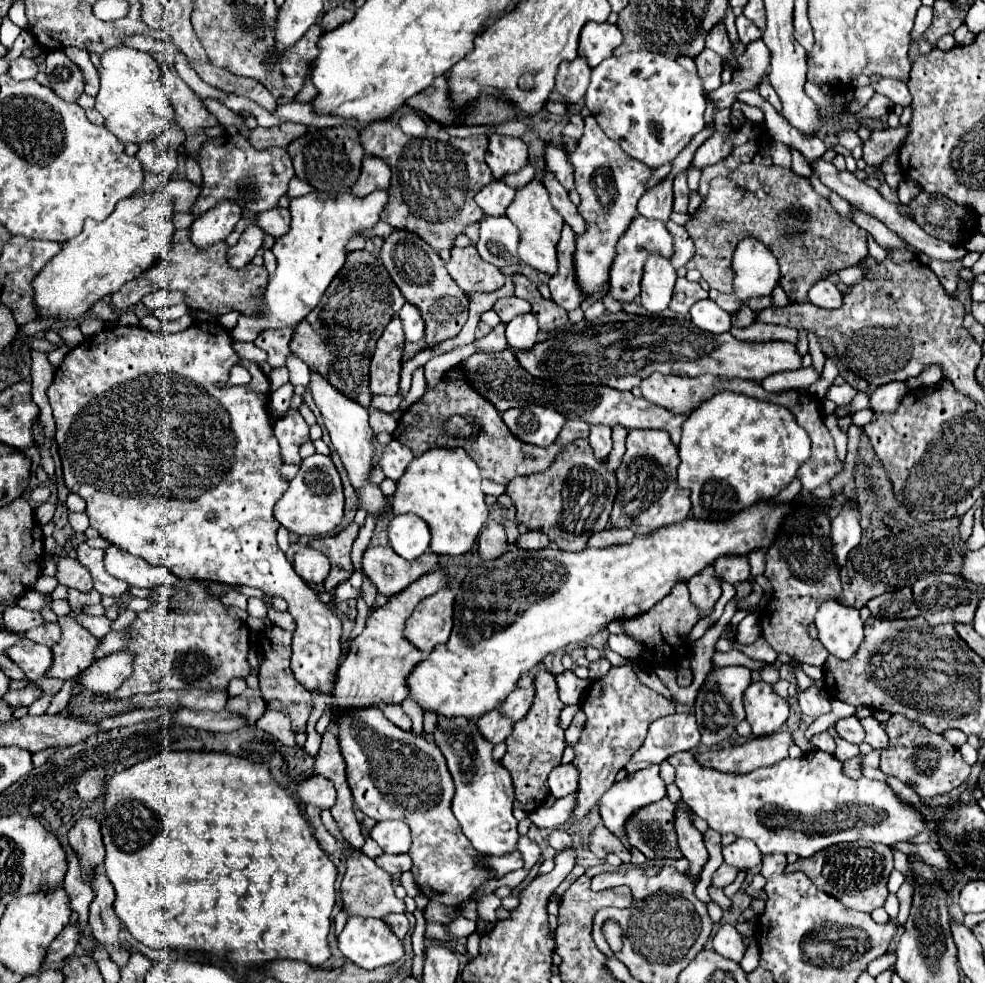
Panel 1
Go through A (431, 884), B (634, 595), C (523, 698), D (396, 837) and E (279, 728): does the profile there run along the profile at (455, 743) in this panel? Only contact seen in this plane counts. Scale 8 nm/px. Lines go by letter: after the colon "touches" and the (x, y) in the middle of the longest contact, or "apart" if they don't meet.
A: touches (453, 798)
B: touches (457, 716)
C: apart
D: apart
E: apart

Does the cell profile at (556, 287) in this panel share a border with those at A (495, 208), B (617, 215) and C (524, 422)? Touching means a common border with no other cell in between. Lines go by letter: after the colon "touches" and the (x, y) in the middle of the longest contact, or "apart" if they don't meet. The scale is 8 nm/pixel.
A: apart
B: touches (575, 270)
C: apart

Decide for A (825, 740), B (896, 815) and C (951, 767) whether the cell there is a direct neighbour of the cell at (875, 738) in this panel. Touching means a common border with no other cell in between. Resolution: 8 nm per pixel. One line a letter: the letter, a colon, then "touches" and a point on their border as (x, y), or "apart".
A: apart
B: apart
C: touches (887, 737)

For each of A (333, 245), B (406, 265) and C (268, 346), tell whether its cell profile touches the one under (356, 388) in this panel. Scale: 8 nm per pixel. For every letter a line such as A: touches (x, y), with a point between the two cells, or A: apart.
A: touches (324, 293)
B: touches (391, 277)
C: touches (290, 341)

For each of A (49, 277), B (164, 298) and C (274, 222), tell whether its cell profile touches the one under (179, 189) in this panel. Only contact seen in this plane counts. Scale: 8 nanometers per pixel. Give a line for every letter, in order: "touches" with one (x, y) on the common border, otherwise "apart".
A: touches (168, 196)
B: apart
C: apart

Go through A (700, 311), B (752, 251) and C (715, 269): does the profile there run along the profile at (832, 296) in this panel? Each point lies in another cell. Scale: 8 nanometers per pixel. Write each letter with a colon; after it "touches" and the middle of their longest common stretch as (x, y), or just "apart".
A: apart
B: apart
C: touches (811, 287)

